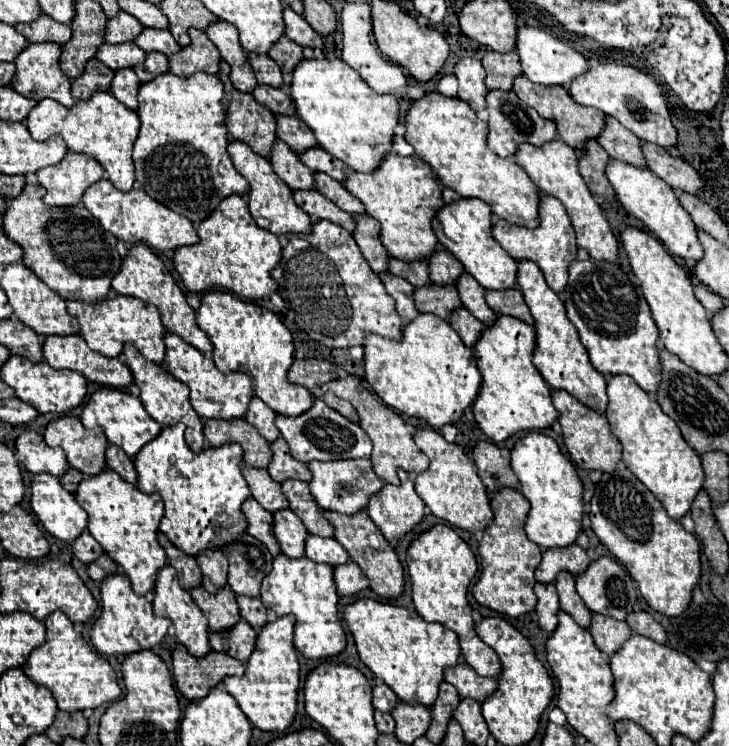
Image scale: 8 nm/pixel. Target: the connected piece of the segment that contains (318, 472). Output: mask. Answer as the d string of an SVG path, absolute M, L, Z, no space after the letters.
M345 459L345 461L331 461L331 463L313 461L313 463L309 463L309 469L313 471L313 479L309 483L311 495L315 497L317 505L325 511L337 511L337 513L345 513L345 515L363 511L363 509L367 509L369 499L375 493L379 493L385 485L385 481L381 481L373 473L369 459Z

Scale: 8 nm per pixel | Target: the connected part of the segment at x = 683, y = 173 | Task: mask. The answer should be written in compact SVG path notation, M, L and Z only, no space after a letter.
M643 143L643 153L647 159L647 167L655 175L659 175L667 185L671 185L673 189L685 191L691 195L697 195L699 191L703 191L705 181L683 159L673 157L667 149L657 147L653 143Z

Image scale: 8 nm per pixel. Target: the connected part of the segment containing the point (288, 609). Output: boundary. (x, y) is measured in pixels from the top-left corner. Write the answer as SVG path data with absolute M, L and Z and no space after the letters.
M281 553L279 557L275 557L271 573L261 583L261 601L277 617L295 615L295 619L297 619L297 623L295 623L295 647L303 657L307 657L307 659L329 659L329 657L337 657L345 649L347 637L345 637L341 617L339 617L339 609L337 609L339 595L337 595L335 581L333 581L333 567L325 567L323 563L313 563L307 557L289 559Z

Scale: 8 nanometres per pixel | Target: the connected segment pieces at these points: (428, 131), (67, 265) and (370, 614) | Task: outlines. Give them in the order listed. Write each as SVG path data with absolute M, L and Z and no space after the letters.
M439 93L425 95L423 99L413 101L405 127L407 143L411 143L415 153L431 165L445 187L457 191L465 199L485 201L497 217L509 223L539 227L539 189L513 157L501 159L487 147L487 123L461 99L449 99Z
M27 185L19 197L7 201L5 235L23 247L23 263L63 299L105 301L123 261L117 251L117 237L105 231L85 207L49 207L43 203L43 195L41 185Z
M359 599L345 607L345 621L355 637L361 661L407 703L431 707L443 683L443 671L455 667L461 659L459 639L453 631L437 623L427 623L421 615L405 607L379 603L375 599Z

